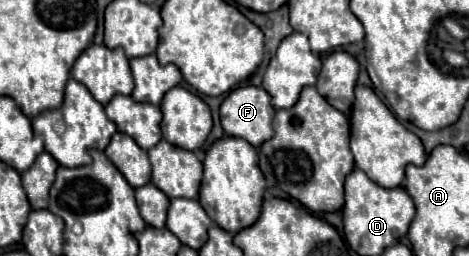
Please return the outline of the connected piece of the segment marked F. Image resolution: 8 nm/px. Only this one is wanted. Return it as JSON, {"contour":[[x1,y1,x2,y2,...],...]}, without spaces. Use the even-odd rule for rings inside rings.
{"contour":[[244,86,232,90,220,106,220,118,228,136,244,138,254,148,274,136,274,108,270,104,270,94,262,88]]}

